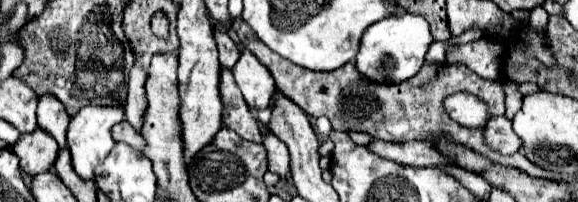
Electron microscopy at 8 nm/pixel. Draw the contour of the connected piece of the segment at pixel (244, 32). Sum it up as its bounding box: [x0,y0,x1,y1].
[232,18,559,179]

